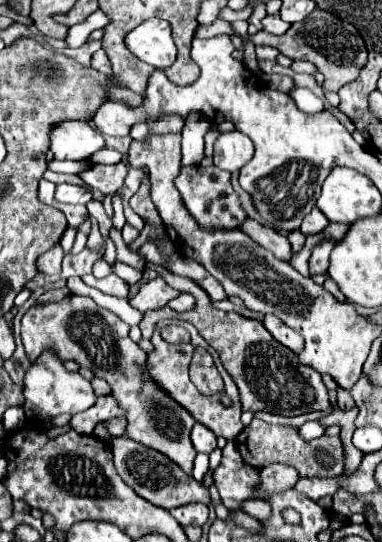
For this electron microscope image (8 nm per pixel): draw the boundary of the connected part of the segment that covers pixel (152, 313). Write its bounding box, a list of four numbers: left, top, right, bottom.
[139,265,329,415]

